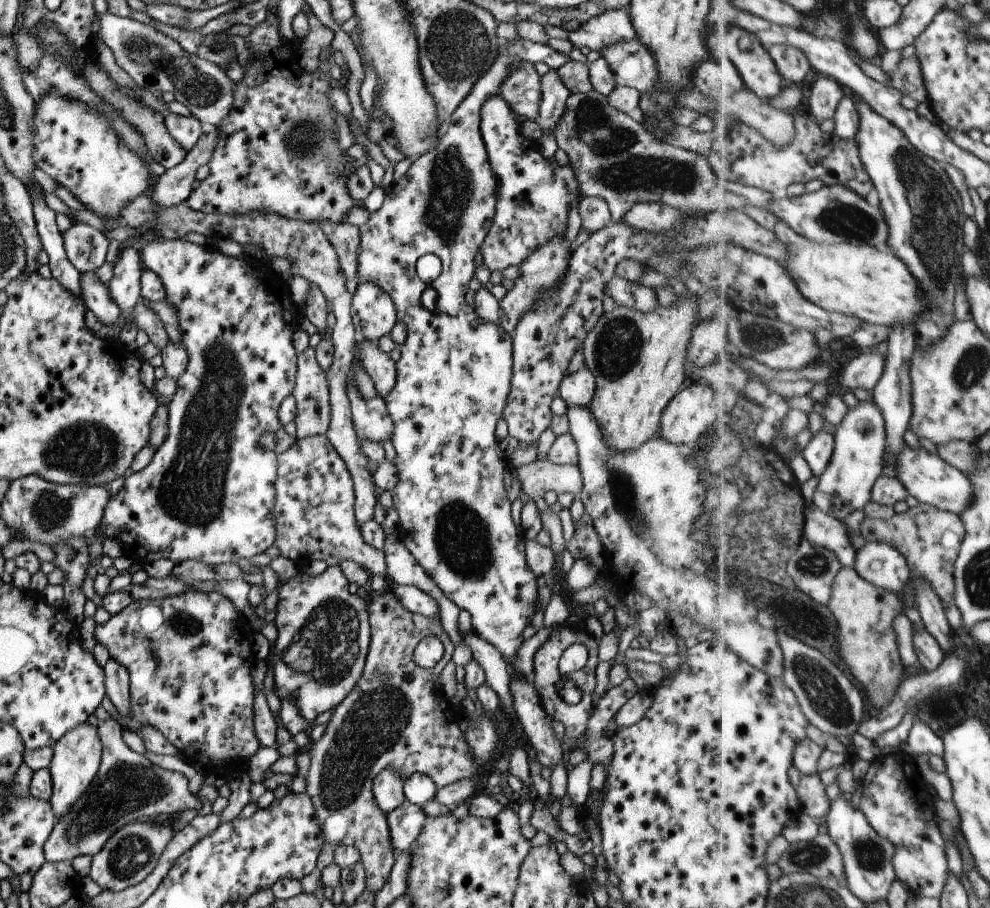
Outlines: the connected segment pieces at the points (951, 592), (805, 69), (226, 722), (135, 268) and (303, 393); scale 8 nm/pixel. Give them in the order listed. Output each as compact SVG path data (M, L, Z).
M920 503L916 507L909 508L904 513L895 514L890 522L884 522L880 520L876 521L871 517L867 517L861 523L860 531L862 532L862 535L866 538L867 541L871 541L874 538L883 541L892 541L894 539L894 541L896 542L894 543L895 546L897 546L897 548L907 557L908 565L910 566L910 570L912 572L912 578L913 578L913 574L917 574L919 577L922 577L925 581L927 581L930 584L933 590L940 596L942 602L945 601L944 602L945 604L949 604L951 600L954 602L956 596L956 576L955 576L956 562L957 559L960 558L960 550L964 544L965 537L967 536L964 519L961 516L951 511L941 510L940 508L937 508L936 506L931 506L930 504Z
M770 45L768 51L777 63L786 84L805 83L805 76L811 72L812 64L800 48L793 45Z
M187 589L178 595L163 597L162 600L154 602L146 600L132 600L125 608L122 608L117 614L111 615L106 622L96 624L93 628L93 640L97 645L106 648L108 656L121 665L128 674L128 691L130 694L130 713L131 717L141 723L150 724L157 729L169 744L172 744L177 751L181 752L184 760L191 765L195 762L202 764L206 774L215 773L227 777L227 782L231 775L237 771L247 770L247 762L252 754L261 747L255 738L252 729L252 702L254 701L253 690L251 686L251 676L249 668L251 667L251 639L245 638L241 627L240 615L234 609L234 604L219 592L202 593L192 589Z
M125 248L112 267L112 278L106 284L109 295L120 312L129 313L140 299L140 275L143 270L140 254L133 248Z
M310 347L297 357L291 395L296 404L295 438L323 435L330 415L328 388Z

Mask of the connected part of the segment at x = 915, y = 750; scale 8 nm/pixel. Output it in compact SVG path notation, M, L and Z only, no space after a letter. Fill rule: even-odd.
M915 718L910 728L905 746L901 746L899 751L911 756L927 754L928 756L940 756L945 754L945 745L942 736L937 736L923 720Z

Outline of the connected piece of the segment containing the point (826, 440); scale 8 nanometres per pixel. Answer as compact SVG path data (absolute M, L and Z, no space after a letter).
M821 431L811 438L801 453L814 475L820 477L828 470L835 450L836 438Z

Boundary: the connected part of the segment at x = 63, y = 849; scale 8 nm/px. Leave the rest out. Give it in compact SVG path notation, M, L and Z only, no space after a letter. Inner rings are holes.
M112 717L97 726L102 751L96 775L87 788L70 804L70 807L54 819L52 829L43 843L45 860L50 863L69 861L76 857L96 855L105 841L122 826L137 821L151 822L161 814L177 814L187 809L199 809L197 795L192 795L187 789L187 779L179 771L170 771L152 764L143 754L135 753L122 739L122 728Z

